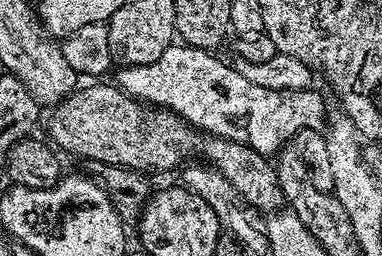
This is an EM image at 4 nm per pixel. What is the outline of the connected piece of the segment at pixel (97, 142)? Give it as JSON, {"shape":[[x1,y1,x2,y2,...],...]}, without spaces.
{"shape":[[107,81,92,82,95,84,84,91,76,89,66,99,50,108,46,138,60,152,68,151,69,154,76,155,76,160,79,161,92,159,118,167,132,167,134,171,144,173,171,171,184,161,204,159,222,173,225,181,229,181,229,185,233,185,237,193,243,195,248,207,267,213,284,206,281,185,268,156,232,139,222,139,216,135,208,137,173,112,144,105,138,99,126,95,117,85,111,84,110,87,103,82]]}

